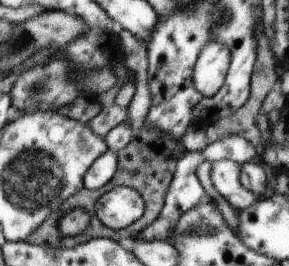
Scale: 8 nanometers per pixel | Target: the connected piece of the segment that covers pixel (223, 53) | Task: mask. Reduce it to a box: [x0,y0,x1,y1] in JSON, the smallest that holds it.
[192,41,232,97]

